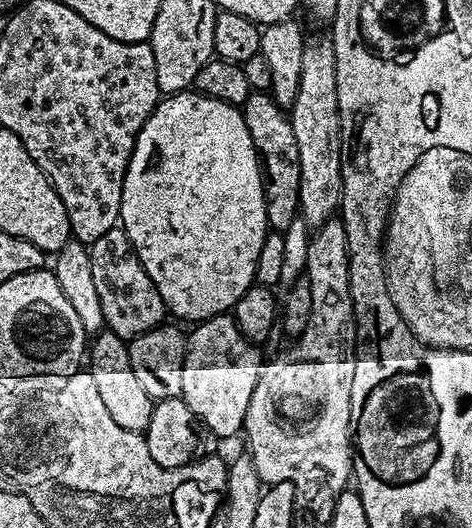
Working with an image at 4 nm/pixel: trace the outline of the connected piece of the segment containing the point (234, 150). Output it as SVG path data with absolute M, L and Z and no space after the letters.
M193 90L169 94L158 103L157 109L149 116L148 122L137 136L135 150L131 154L131 162L127 166L127 174L123 182L123 198L121 199L120 227L124 228L127 238L133 244L143 269L150 275L158 288L159 294L170 313L182 316L185 320L200 322L211 316L219 316L230 311L229 307L240 301L243 293L255 282L255 266L259 258L259 250L263 246L263 238L267 231L265 223L265 199L261 185L261 166L257 162L257 151L251 142L251 134L247 134L245 117L240 107L224 104L210 96L202 96Z

